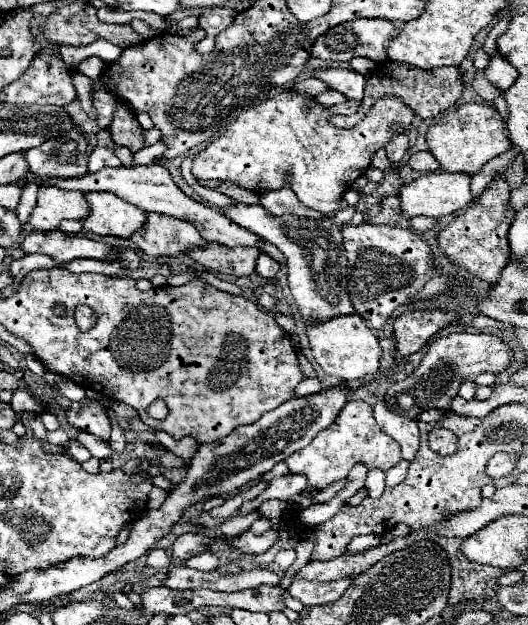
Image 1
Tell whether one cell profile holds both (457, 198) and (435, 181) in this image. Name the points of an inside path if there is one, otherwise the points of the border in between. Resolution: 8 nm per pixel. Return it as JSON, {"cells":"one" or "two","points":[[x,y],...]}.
{"cells":"one","points":[[445,194]]}

